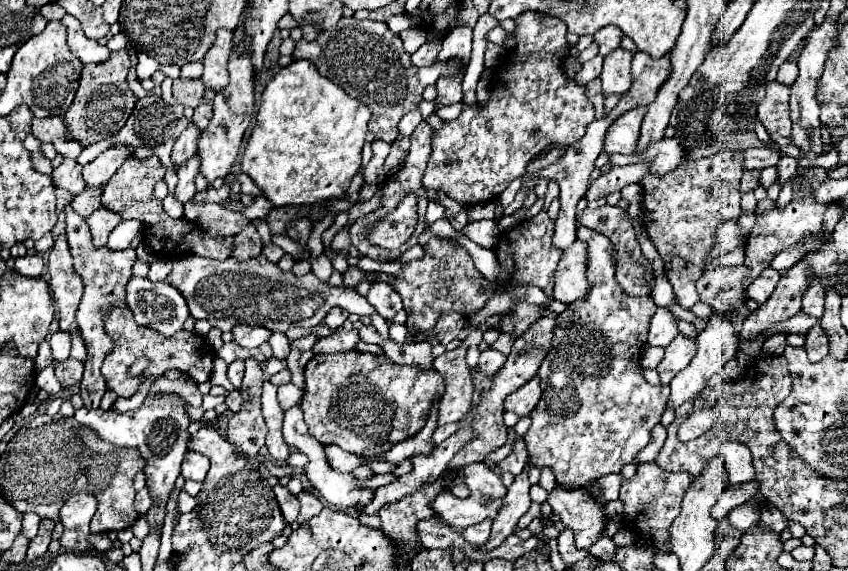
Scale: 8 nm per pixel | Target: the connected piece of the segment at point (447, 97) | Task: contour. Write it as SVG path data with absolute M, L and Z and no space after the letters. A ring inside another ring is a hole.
M458 75L458 77L438 79L436 91L438 91L438 95L434 99L434 109L462 101L462 77Z

